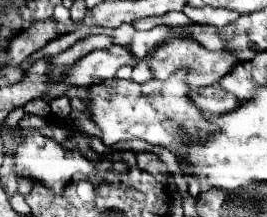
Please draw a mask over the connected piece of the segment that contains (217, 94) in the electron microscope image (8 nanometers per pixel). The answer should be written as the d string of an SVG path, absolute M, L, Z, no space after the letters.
M211 85L207 89L189 89L189 93L191 93L191 101L195 101L195 105L199 105L199 109L203 109L209 115L229 113L231 109L239 107L239 103L241 103L215 85Z

